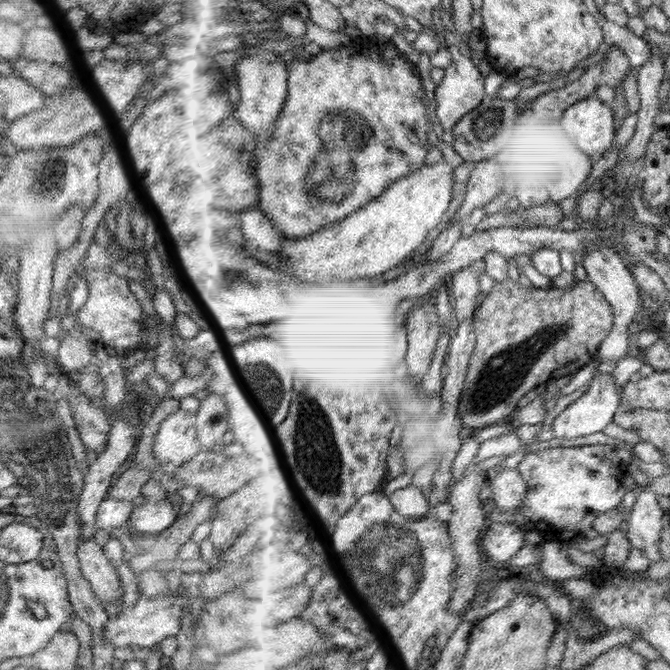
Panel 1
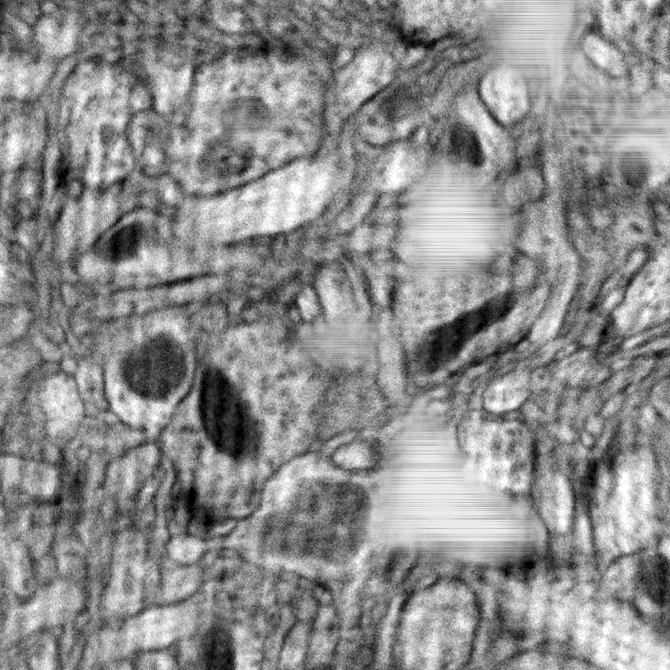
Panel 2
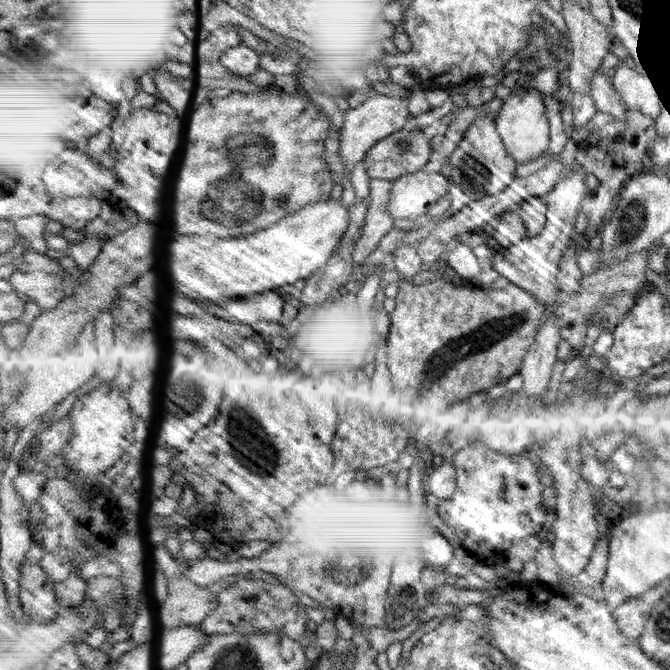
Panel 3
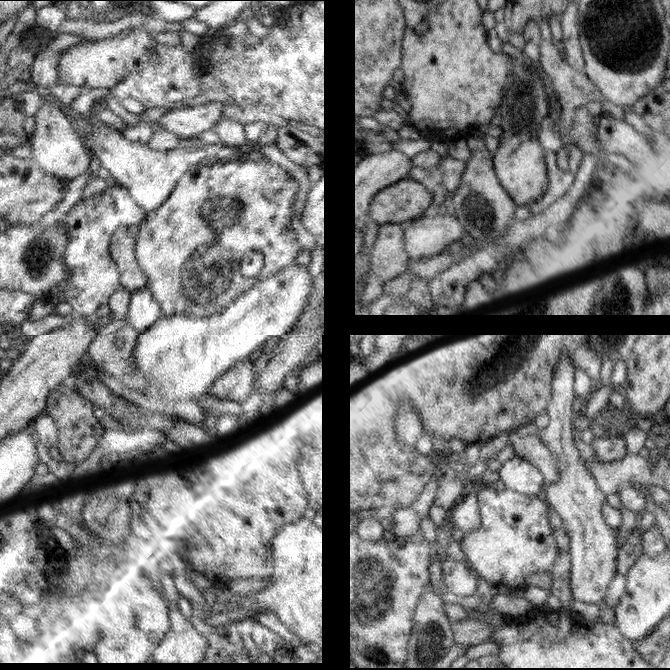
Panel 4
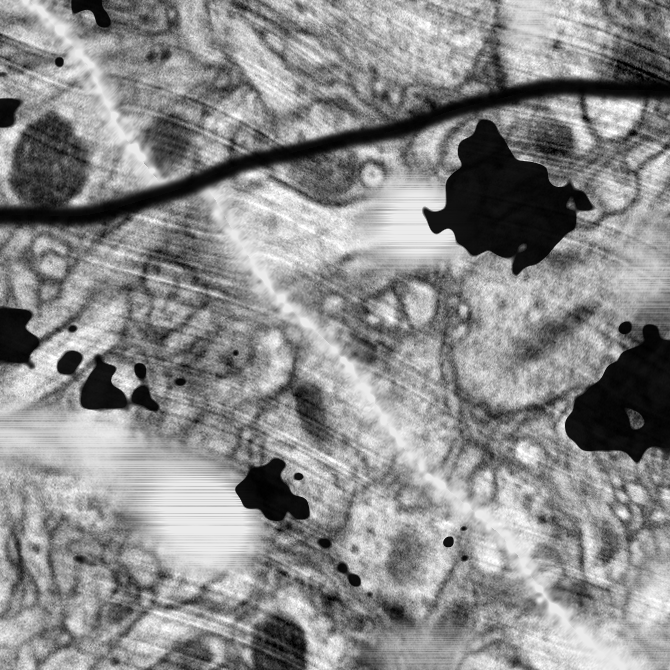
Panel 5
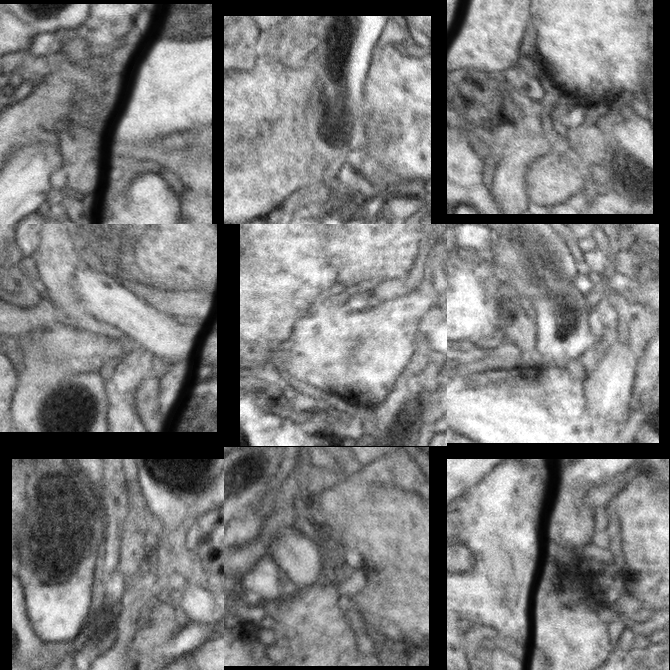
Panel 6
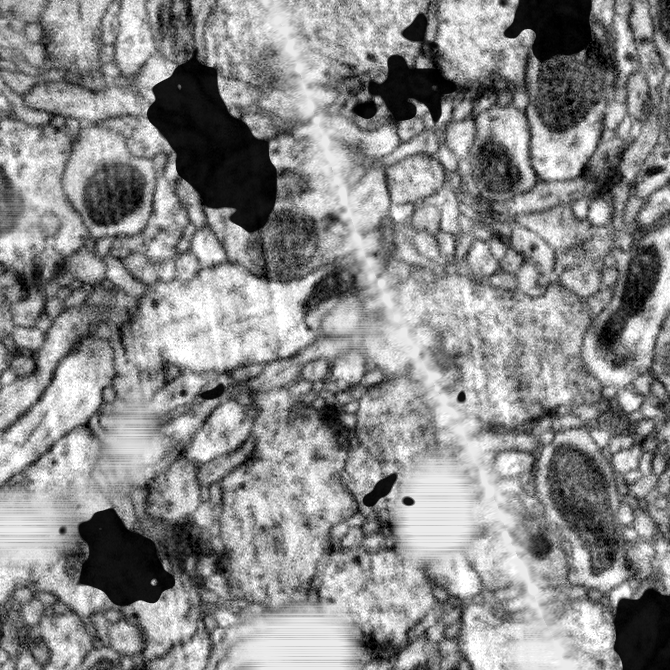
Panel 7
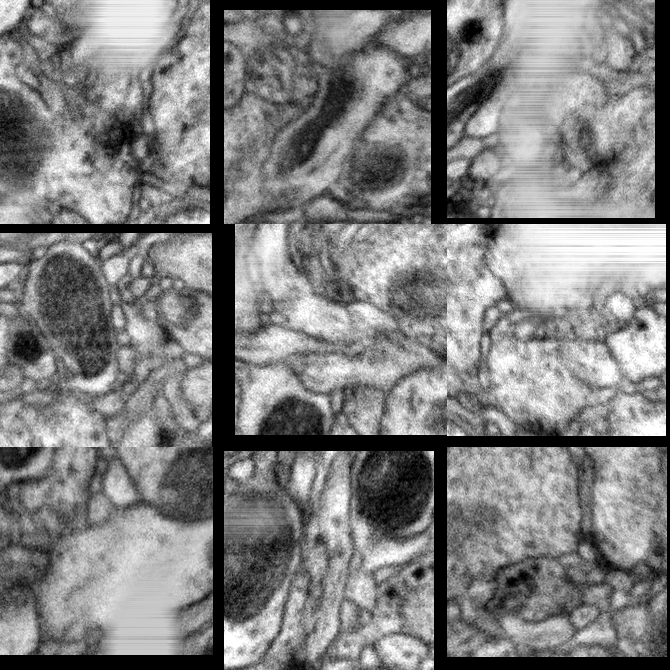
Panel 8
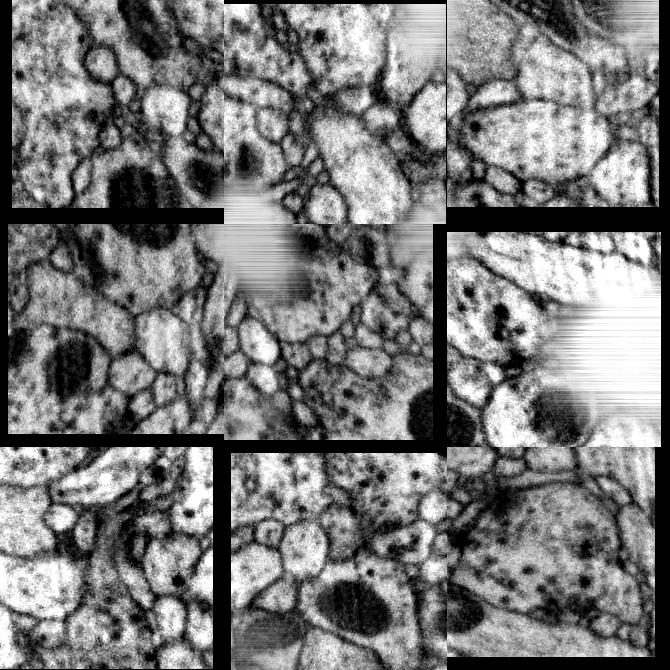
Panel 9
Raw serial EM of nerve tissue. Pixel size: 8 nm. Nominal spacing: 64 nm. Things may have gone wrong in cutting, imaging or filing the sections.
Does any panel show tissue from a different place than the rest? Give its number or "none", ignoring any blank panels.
9

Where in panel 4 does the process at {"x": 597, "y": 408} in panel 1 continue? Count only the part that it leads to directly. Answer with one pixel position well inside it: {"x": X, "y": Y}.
{"x": 516, "y": 474}

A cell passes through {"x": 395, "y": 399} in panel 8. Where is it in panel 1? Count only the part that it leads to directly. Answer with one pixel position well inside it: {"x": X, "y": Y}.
{"x": 357, "y": 119}

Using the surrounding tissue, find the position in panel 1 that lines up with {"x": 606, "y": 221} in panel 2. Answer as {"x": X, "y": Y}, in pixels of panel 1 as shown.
{"x": 661, "y": 245}

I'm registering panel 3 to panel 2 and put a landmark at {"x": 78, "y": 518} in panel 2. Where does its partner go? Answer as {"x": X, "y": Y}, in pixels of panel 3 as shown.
{"x": 115, "y": 540}

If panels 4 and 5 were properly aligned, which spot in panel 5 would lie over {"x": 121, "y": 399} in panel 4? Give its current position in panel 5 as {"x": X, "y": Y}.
{"x": 234, "y": 266}

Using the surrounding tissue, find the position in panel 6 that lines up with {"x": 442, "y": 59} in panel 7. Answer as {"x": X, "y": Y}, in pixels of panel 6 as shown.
{"x": 547, "y": 63}

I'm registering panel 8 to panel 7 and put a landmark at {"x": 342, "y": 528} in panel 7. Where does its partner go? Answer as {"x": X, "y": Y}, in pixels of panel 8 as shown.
{"x": 496, "y": 312}

